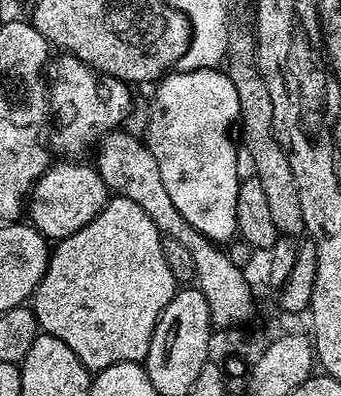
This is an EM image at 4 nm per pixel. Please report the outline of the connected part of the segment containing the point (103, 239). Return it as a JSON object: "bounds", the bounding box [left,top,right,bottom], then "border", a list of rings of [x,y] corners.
{"bounds":[31,196,175,374],"border":[[[113,196],[87,226],[75,230],[65,240],[56,241],[50,251],[47,270],[31,297],[38,329],[44,335],[59,338],[93,374],[119,362],[144,361],[157,320],[175,291],[171,270],[163,262],[162,239],[155,222],[143,214],[143,206],[135,206],[131,198]]]}

